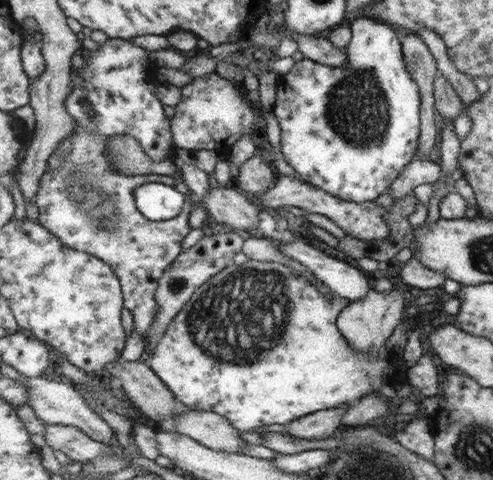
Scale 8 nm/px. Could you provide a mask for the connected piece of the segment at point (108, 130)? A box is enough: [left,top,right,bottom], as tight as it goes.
[37,38,193,337]

